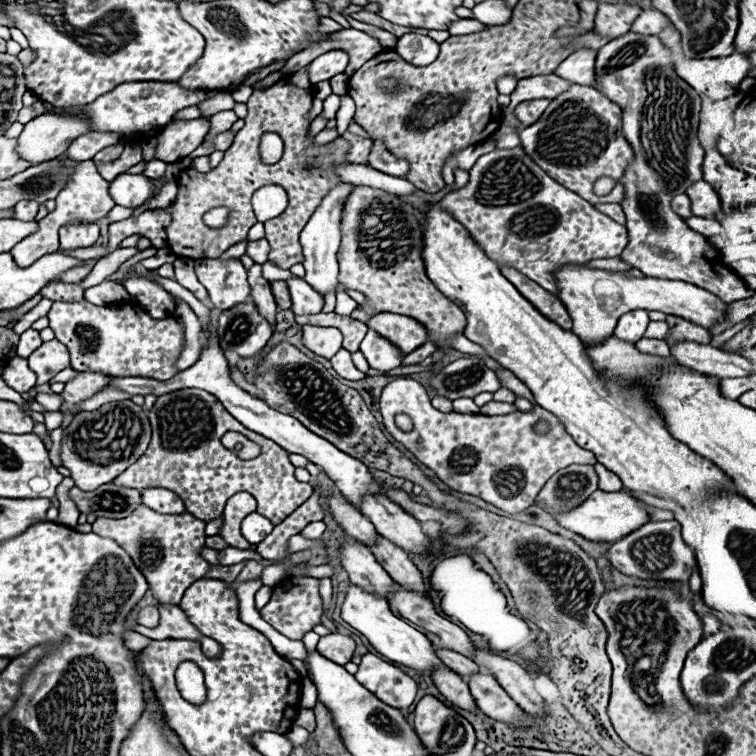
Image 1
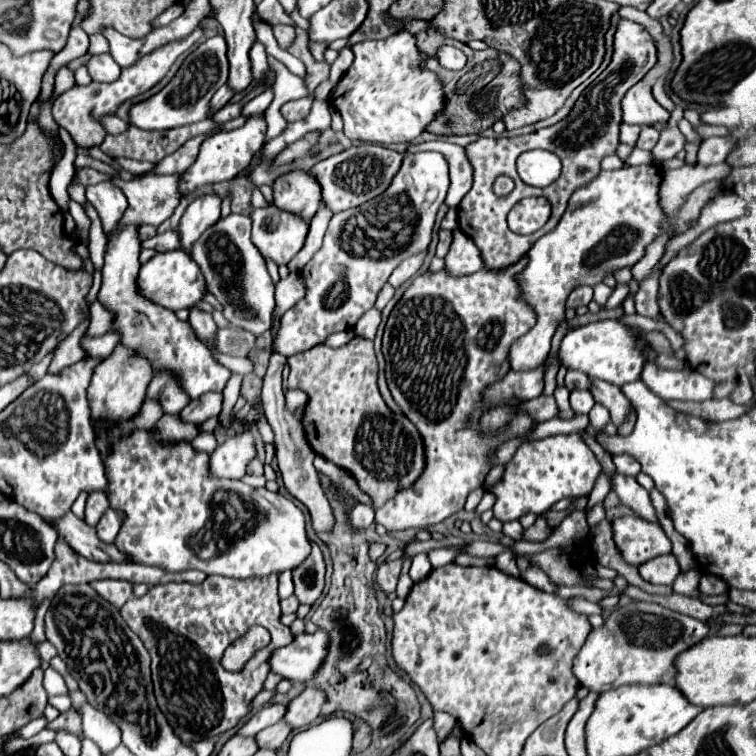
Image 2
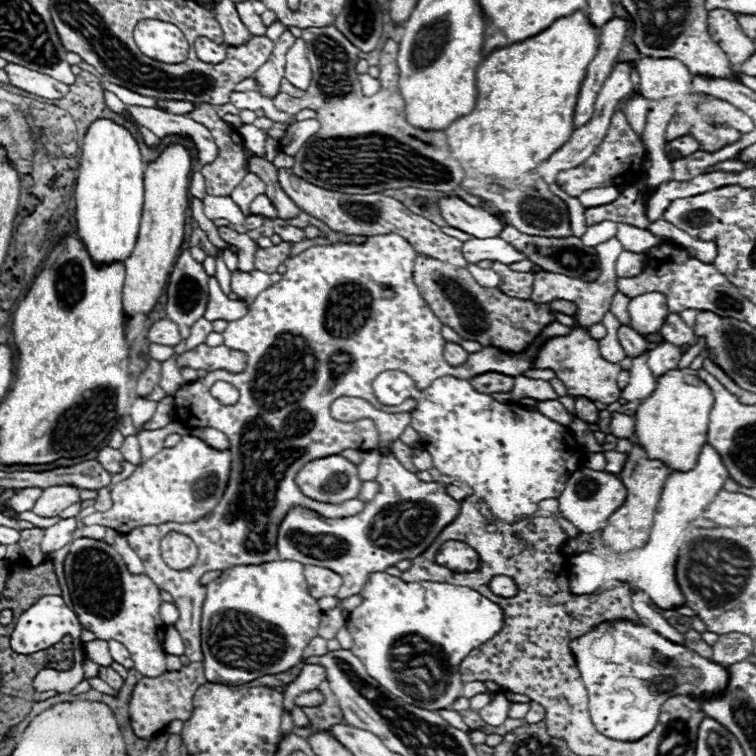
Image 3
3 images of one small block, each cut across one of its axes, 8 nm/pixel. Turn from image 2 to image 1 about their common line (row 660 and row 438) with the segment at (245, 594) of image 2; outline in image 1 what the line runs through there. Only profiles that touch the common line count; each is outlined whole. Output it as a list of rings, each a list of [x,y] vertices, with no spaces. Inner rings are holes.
[[[176,390],[176,394],[164,394],[152,406],[148,418],[152,424],[152,442],[144,456],[114,480],[116,486],[172,490],[184,500],[186,510],[204,522],[220,518],[226,500],[232,494],[248,492],[258,502],[258,514],[272,524],[280,524],[314,492],[310,484],[294,478],[294,466],[284,448],[270,438],[244,428],[212,394],[204,390]],[[226,432],[240,432],[252,442],[258,442],[262,454],[256,460],[240,460],[220,442]]]

